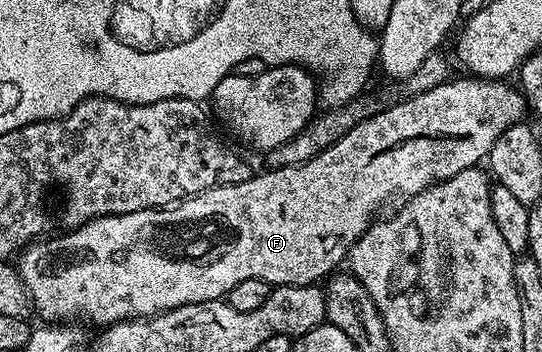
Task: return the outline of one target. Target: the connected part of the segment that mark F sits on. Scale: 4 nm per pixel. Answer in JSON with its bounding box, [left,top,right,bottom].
[18,78,526,326]

